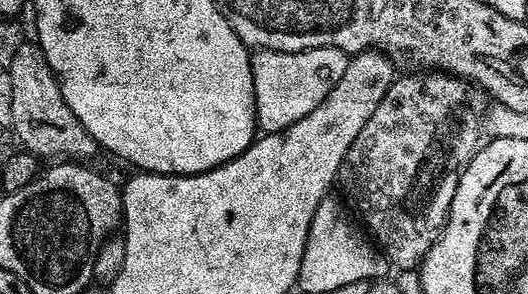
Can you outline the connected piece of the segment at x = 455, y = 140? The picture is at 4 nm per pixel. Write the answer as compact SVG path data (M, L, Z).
M418 70L413 74L402 74L395 79L389 90L386 91L386 97L380 102L380 106L376 106L376 110L372 114L372 118L368 118L368 122L364 122L364 130L360 130L360 134L356 134L356 142L352 142L352 146L348 146L348 154L344 154L344 162L338 171L337 183L342 184L341 195L352 205L353 211L362 215L361 223L372 233L373 239L376 241L377 247L391 262L391 265L398 270L414 270L422 263L422 259L428 254L428 250L435 242L438 241L438 233L446 224L446 215L450 212L452 206L452 198L456 194L456 186L462 177L462 171L468 166L468 162L472 162L472 158L478 153L478 149L484 143L484 128L474 117L474 112L466 104L460 101L466 96L467 81L458 79L457 76L450 75L449 72L439 72L437 70Z

